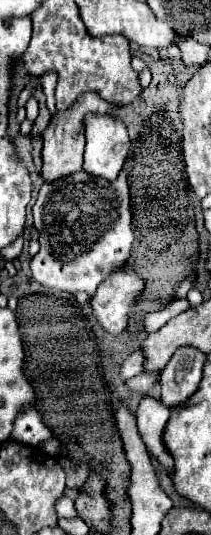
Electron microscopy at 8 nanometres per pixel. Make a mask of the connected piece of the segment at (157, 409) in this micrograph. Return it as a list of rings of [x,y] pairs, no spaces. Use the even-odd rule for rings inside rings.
[[[143,396],[137,406],[137,428],[139,436],[147,446],[147,452],[157,458],[169,476],[173,476],[173,458],[163,444],[163,432],[169,422],[171,410],[151,396]]]

